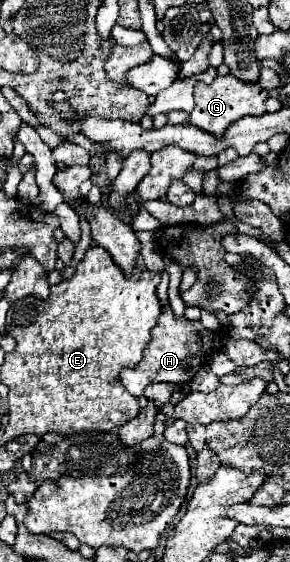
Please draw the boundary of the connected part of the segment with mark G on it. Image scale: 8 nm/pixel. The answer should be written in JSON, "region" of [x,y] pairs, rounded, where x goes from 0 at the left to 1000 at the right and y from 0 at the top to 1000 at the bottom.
{"region":[[[752,135],[728,153],[703,146],[683,146],[669,157],[669,178],[676,189],[655,199],[655,221],[710,231],[738,246],[759,246],[786,224],[821,217],[841,206],[890,206],[910,203],[910,178],[924,174],[924,164],[897,149],[848,149],[834,142],[814,142],[807,135]]]}

